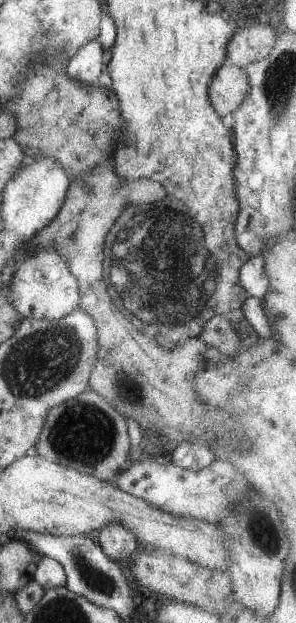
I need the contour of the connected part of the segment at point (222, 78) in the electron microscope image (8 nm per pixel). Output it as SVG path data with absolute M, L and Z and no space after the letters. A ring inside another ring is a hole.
M221 64L213 73L207 92L211 106L220 117L231 114L249 92L247 75L243 68Z

